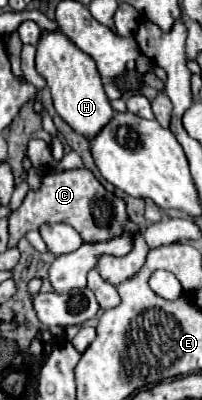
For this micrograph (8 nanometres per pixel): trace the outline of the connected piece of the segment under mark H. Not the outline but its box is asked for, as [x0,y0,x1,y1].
[37,32,113,138]

